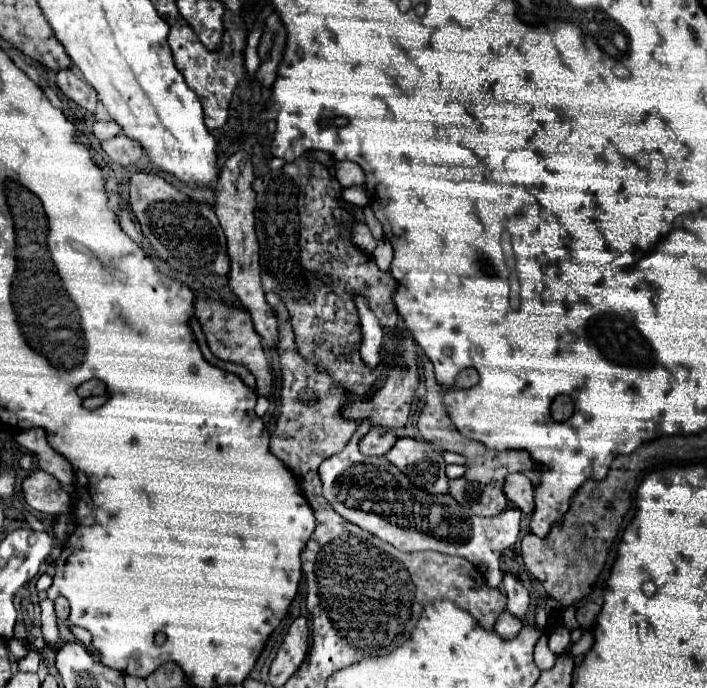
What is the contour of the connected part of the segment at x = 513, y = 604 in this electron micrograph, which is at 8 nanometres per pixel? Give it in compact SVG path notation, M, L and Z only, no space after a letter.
M506 573L506 575L504 575L502 585L504 585L504 591L506 591L506 595L508 595L508 605L506 605L506 609L508 609L514 617L524 619L524 615L526 615L526 611L528 611L528 607L530 607L528 589L524 589L522 583L520 583L512 573Z

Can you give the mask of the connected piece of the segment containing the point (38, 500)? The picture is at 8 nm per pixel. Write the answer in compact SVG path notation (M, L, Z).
M42 469L32 471L24 479L22 489L24 489L26 503L40 513L68 511L70 495L62 489L62 485L60 485L60 481L56 481L56 477L44 473Z

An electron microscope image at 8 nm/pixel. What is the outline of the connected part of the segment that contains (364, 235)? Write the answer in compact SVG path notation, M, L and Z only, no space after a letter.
M358 223L358 227L354 227L354 243L358 243L358 247L362 247L364 251L374 251L376 247L376 239L370 235L368 227L364 223Z

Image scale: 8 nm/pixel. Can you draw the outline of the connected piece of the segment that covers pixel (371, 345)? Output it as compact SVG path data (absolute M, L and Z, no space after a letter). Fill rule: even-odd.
M358 299L358 311L362 311L362 347L360 347L360 355L362 359L366 359L366 363L378 363L378 351L382 345L382 337L384 331L378 323L378 319L374 319L374 315L370 315L366 303L362 303L362 299Z

